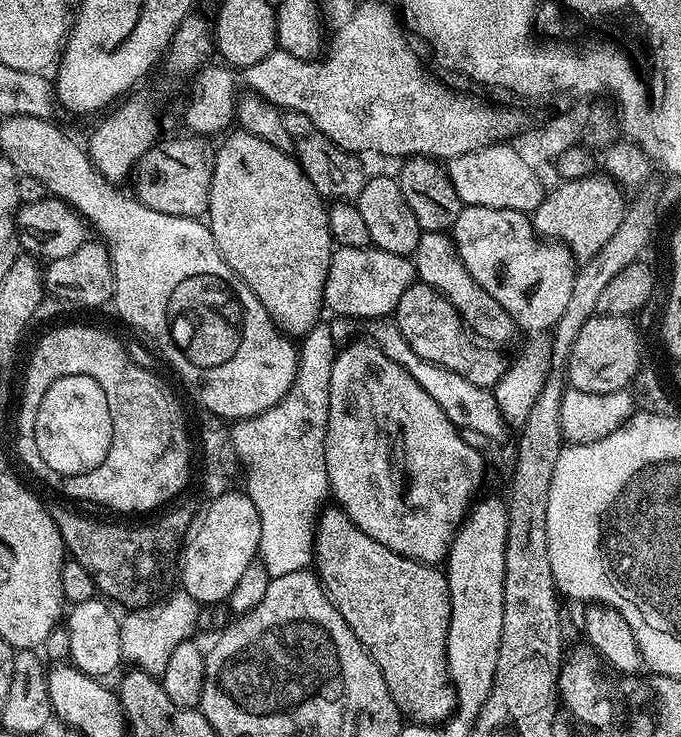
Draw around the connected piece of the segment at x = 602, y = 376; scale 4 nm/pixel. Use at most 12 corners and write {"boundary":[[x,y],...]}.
{"boundary":[[597,314],[578,330],[567,383],[625,391],[642,367],[637,325]]}

